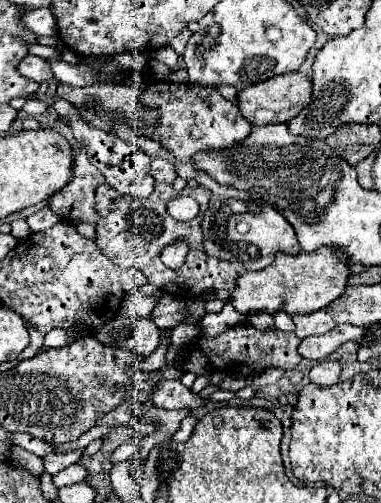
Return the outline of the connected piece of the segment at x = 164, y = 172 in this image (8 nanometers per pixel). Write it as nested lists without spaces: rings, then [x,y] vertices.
[[[155,158],[151,162],[151,174],[157,182],[167,182],[167,184],[171,184],[177,178],[173,164],[169,164],[167,160],[161,160],[161,158]]]

